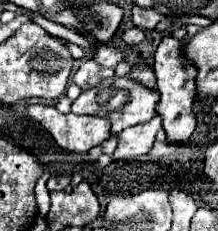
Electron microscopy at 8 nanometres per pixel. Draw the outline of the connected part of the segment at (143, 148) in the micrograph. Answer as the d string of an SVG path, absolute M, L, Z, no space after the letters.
M154 115L148 123L138 123L136 127L128 127L118 135L118 149L114 151L112 159L122 161L134 161L140 155L146 155L152 145L156 133L162 129L162 121L158 115Z

